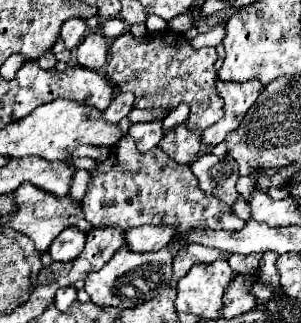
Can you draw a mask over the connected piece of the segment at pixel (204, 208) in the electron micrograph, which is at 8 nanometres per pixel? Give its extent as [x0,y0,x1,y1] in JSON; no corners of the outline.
[82,134,244,234]

